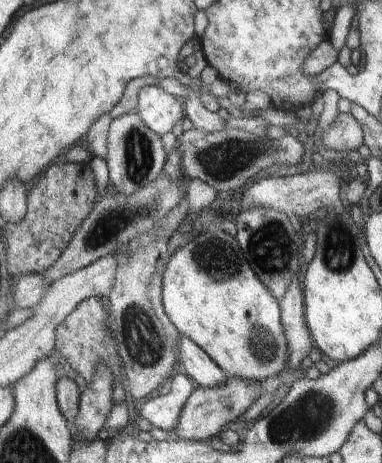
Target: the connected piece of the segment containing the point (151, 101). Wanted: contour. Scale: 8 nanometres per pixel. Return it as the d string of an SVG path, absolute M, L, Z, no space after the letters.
M159 85L144 86L137 103L137 115L156 135L168 133L183 119L182 102Z

